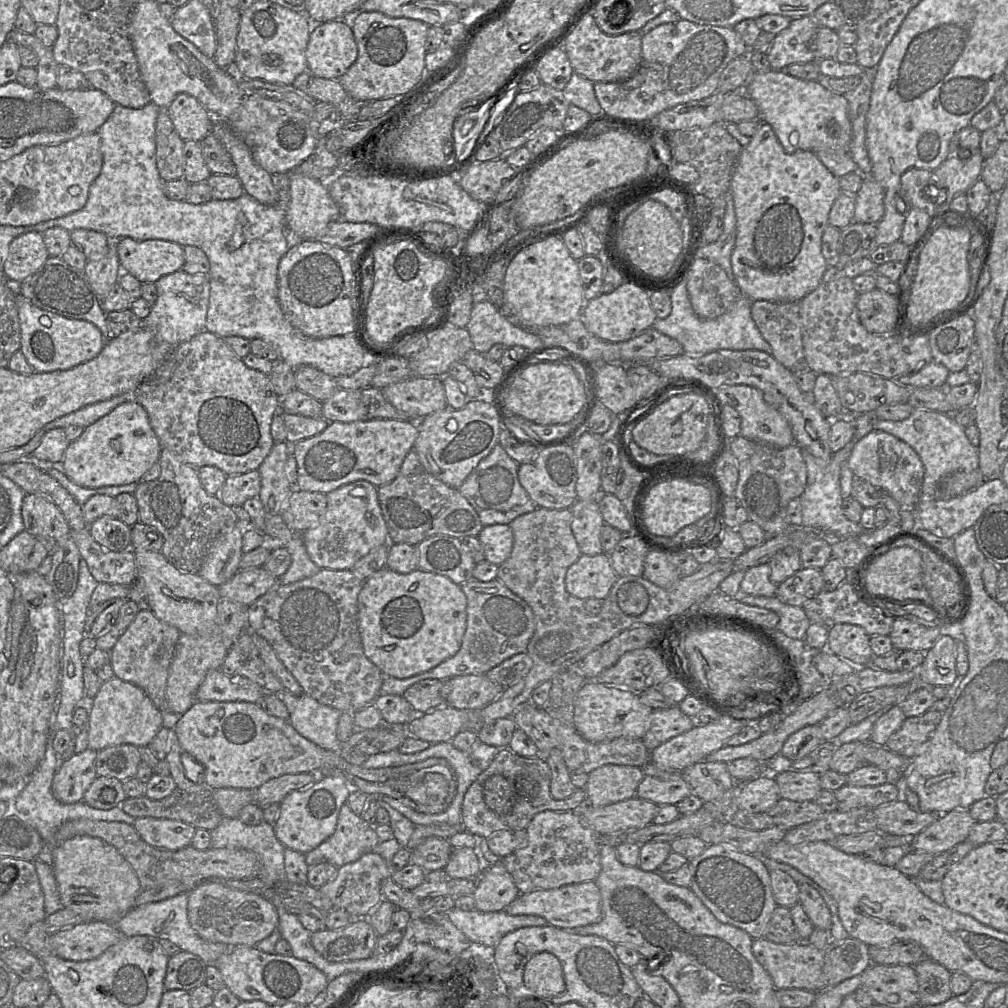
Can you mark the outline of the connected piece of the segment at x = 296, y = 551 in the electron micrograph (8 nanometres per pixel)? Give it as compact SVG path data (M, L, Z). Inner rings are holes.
M295 533L295 537L283 548L290 553L292 562L287 572L278 579L280 583L289 585L319 572L320 568L311 560L299 533Z

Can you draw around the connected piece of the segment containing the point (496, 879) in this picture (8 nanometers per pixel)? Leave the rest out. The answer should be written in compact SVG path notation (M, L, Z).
M502 860L491 865L477 879L473 894L476 910L481 912L504 911L520 894Z

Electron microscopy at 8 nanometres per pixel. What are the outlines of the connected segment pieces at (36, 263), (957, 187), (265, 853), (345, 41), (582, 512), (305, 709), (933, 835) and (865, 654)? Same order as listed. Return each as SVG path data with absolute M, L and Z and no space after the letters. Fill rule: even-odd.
M28 232L10 243L2 270L12 283L21 283L34 274L49 257L43 233Z
M980 151L967 159L947 158L933 171L932 184L927 186L928 194L939 207L949 194L965 194L980 179L984 158Z
M223 817L219 825L211 830L212 848L246 849L254 852L260 862L260 876L250 879L261 879L266 884L289 882L285 873L285 846L277 839L274 826L263 821L258 825L247 825L239 818Z
M347 19L313 24L306 49L307 70L329 80L339 78L355 62L357 44Z
M579 500L571 506L572 533L582 555L596 556L604 553L601 530L604 520L598 500Z
M305 693L280 694L289 712L289 722L295 730L316 745L340 753L342 743L337 739L337 726L342 712L321 704Z
M952 810L937 818L924 830L910 838L909 850L938 854L967 840L975 821L968 810Z
M835 624L828 630L826 650L842 661L861 668L869 665L873 658L869 640L870 636L859 626Z

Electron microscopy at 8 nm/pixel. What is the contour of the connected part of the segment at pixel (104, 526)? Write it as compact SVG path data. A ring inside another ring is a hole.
M103 515L89 525L89 531L108 550L122 552L132 547L131 527L119 518Z

